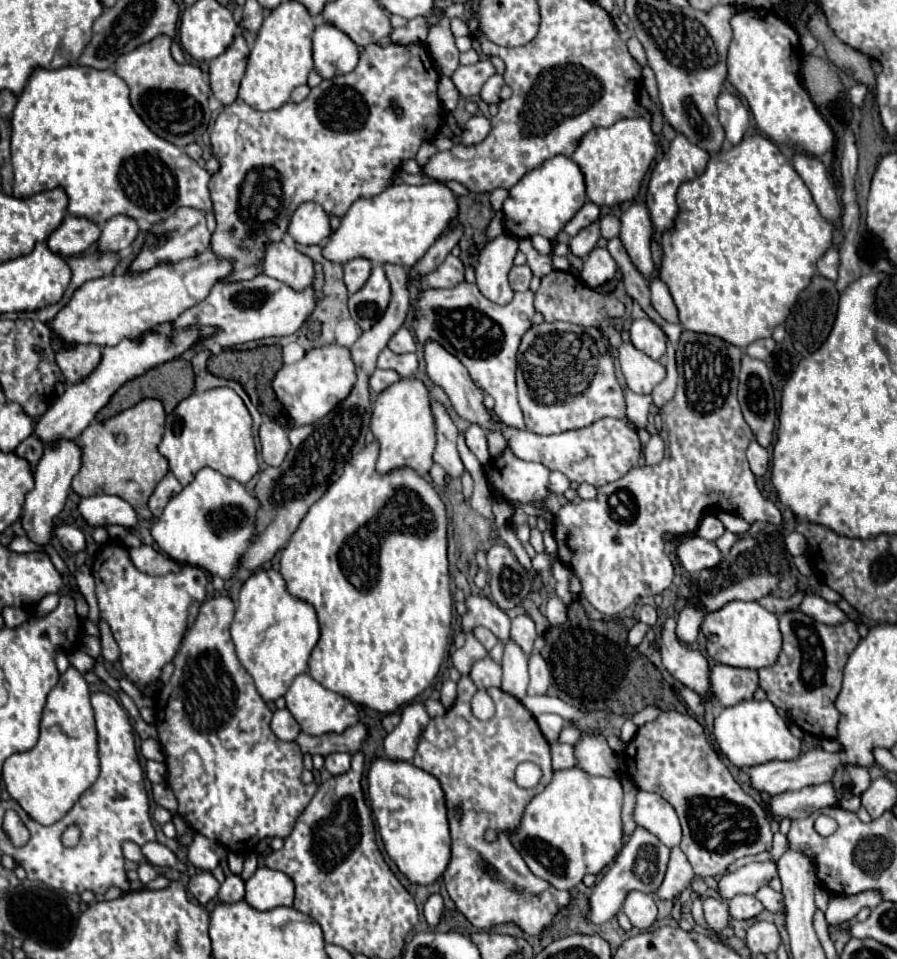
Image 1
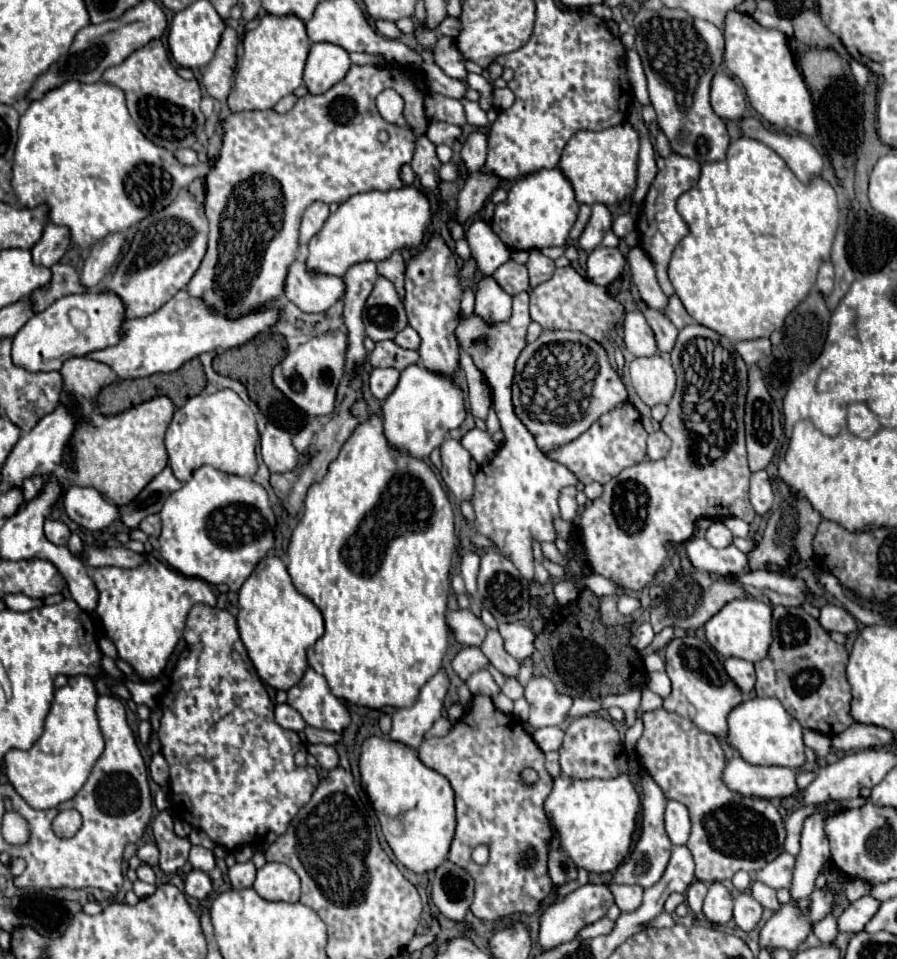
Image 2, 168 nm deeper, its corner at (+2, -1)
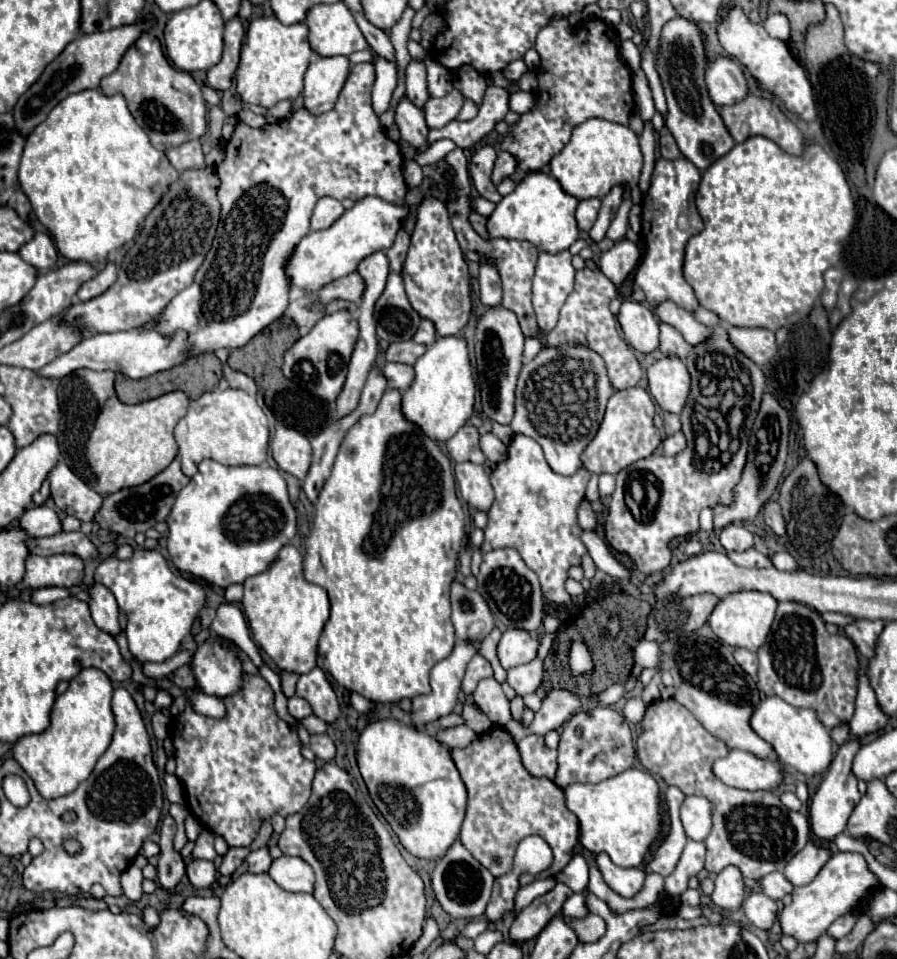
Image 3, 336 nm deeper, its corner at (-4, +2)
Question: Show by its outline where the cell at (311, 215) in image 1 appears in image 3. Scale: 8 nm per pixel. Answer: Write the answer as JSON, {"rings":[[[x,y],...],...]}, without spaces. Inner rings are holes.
{"rings":[[[321,198],[315,206],[315,212],[311,216],[311,230],[323,230],[323,228],[329,228],[341,214],[345,212],[345,208],[341,206],[339,200],[335,198]]]}

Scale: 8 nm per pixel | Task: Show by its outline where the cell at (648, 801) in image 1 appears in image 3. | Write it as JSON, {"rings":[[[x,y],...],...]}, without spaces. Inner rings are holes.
{"rings":[[[687,796],[681,808],[681,820],[691,840],[705,840],[713,826],[713,804],[701,796]]]}

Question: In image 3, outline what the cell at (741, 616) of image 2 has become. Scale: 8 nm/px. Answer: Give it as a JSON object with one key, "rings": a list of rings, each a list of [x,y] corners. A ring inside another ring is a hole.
{"rings":[[[741,590],[727,594],[721,598],[715,606],[715,610],[709,616],[711,630],[729,646],[733,648],[747,648],[751,652],[757,652],[759,644],[767,638],[767,632],[771,628],[771,622],[775,618],[777,600],[769,592],[757,592],[757,590]]]}

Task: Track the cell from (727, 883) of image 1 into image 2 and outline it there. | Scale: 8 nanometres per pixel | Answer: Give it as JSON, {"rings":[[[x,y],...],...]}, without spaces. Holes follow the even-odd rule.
{"rings":[[[781,853],[777,859],[767,863],[763,869],[755,871],[755,881],[761,881],[773,889],[789,887],[789,875],[793,869],[793,855]]]}

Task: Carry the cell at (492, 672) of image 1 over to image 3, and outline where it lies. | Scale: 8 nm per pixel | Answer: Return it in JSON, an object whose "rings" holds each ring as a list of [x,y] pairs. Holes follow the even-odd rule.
{"rings":[[[495,678],[481,680],[477,690],[473,692],[473,700],[479,706],[479,710],[493,722],[493,724],[507,724],[511,720],[509,712],[509,700],[505,698],[501,684]]]}

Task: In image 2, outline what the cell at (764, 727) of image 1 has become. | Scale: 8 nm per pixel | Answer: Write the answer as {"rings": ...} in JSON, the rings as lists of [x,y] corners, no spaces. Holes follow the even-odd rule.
{"rings":[[[755,697],[737,705],[727,717],[727,741],[729,745],[751,765],[783,765],[797,769],[805,763],[803,753],[803,729],[783,709],[777,699]]]}

